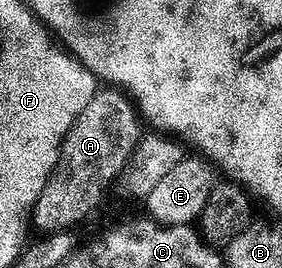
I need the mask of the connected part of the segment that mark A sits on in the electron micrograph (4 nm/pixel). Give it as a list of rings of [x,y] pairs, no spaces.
[[[101,88],[98,94],[86,97],[83,110],[73,116],[73,123],[61,145],[57,166],[51,172],[43,192],[39,192],[39,200],[31,211],[32,229],[41,231],[42,235],[59,234],[72,231],[97,205],[105,194],[105,189],[116,183],[122,168],[129,163],[133,156],[133,149],[137,146],[135,136],[142,136],[143,122],[137,113],[128,94],[116,88]]]

